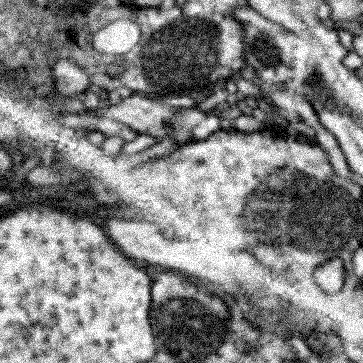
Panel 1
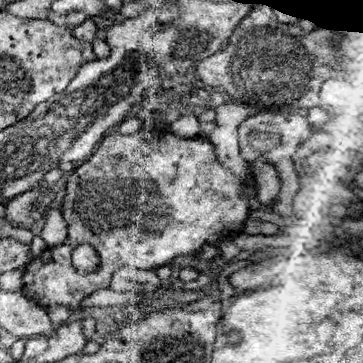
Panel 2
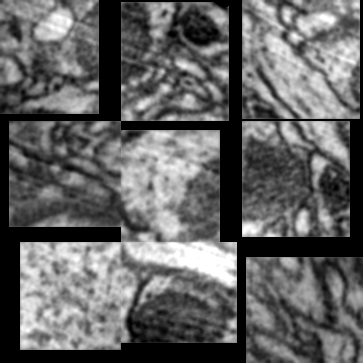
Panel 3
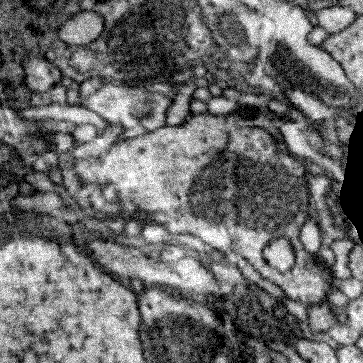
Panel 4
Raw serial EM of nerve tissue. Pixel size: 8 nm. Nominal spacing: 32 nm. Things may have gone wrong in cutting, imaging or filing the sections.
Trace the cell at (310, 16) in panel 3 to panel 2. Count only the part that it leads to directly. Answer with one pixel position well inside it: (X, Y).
(85, 32)

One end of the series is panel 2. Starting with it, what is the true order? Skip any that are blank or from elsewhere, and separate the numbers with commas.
2, 4, 1, 3

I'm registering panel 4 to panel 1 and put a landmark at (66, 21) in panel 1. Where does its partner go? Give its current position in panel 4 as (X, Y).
(30, 14)

